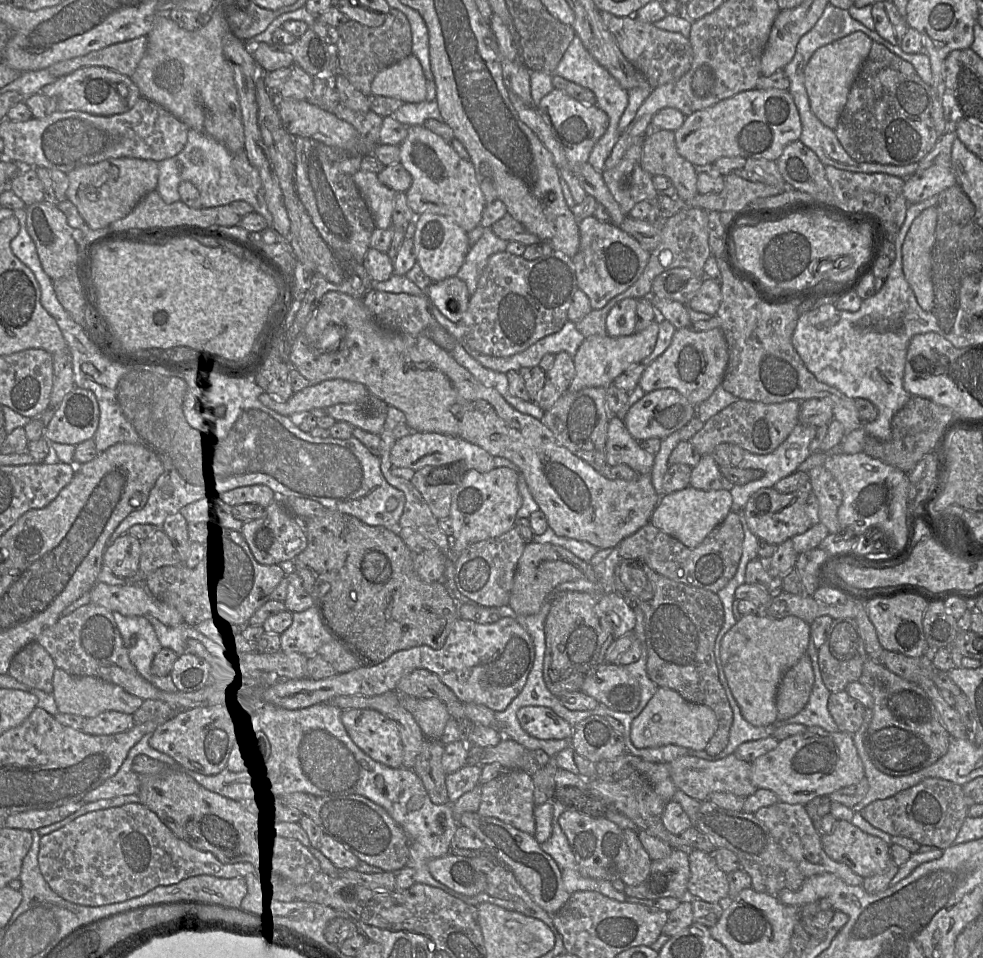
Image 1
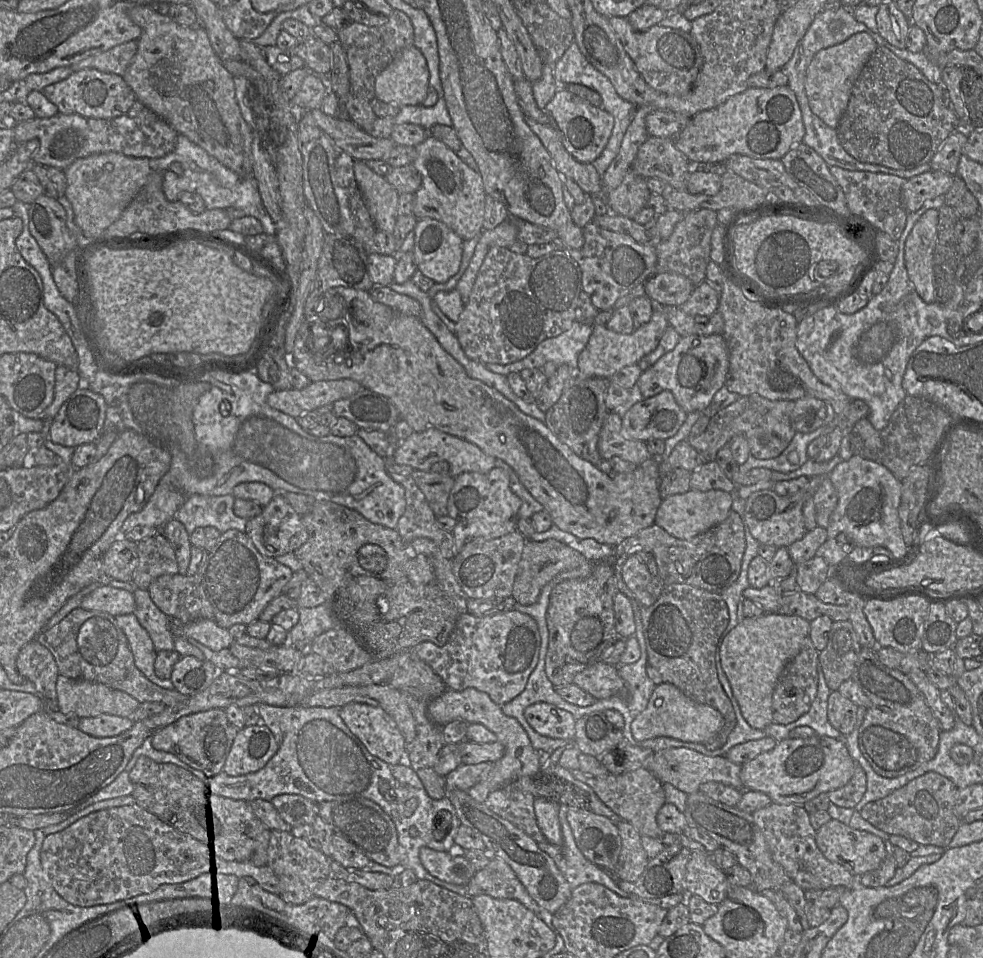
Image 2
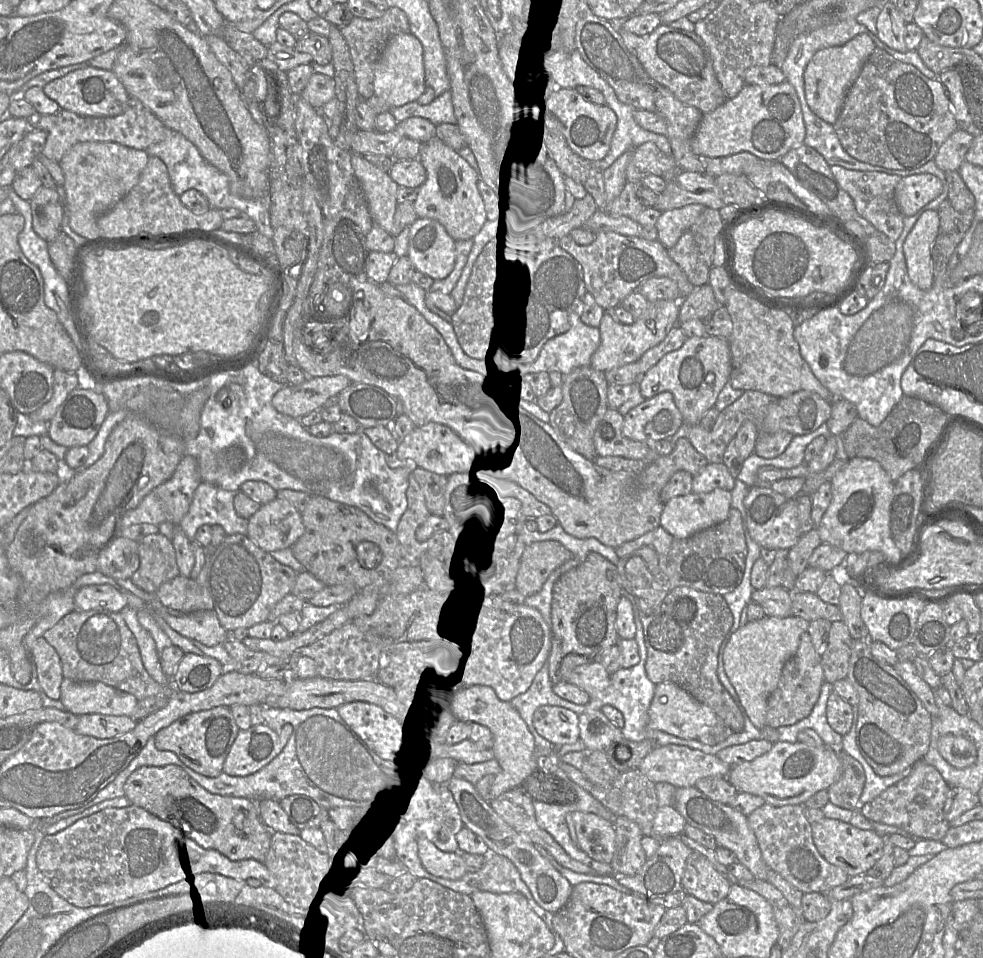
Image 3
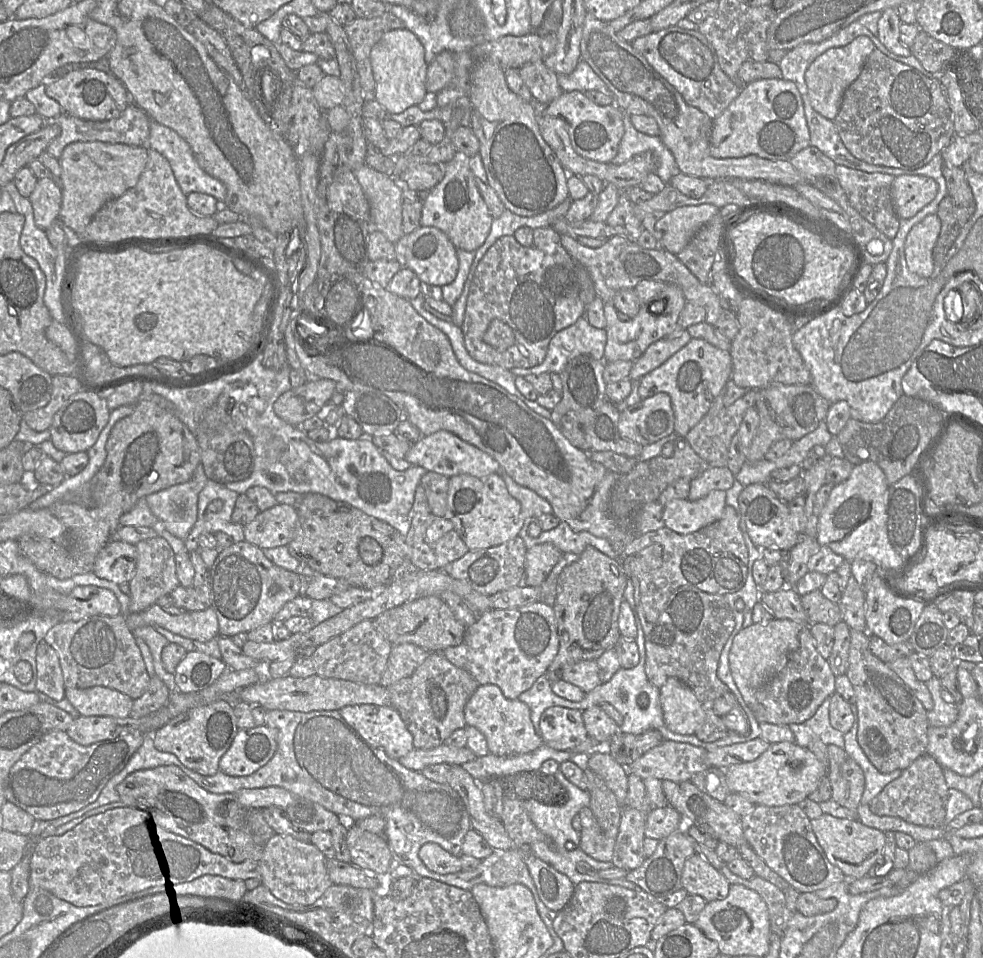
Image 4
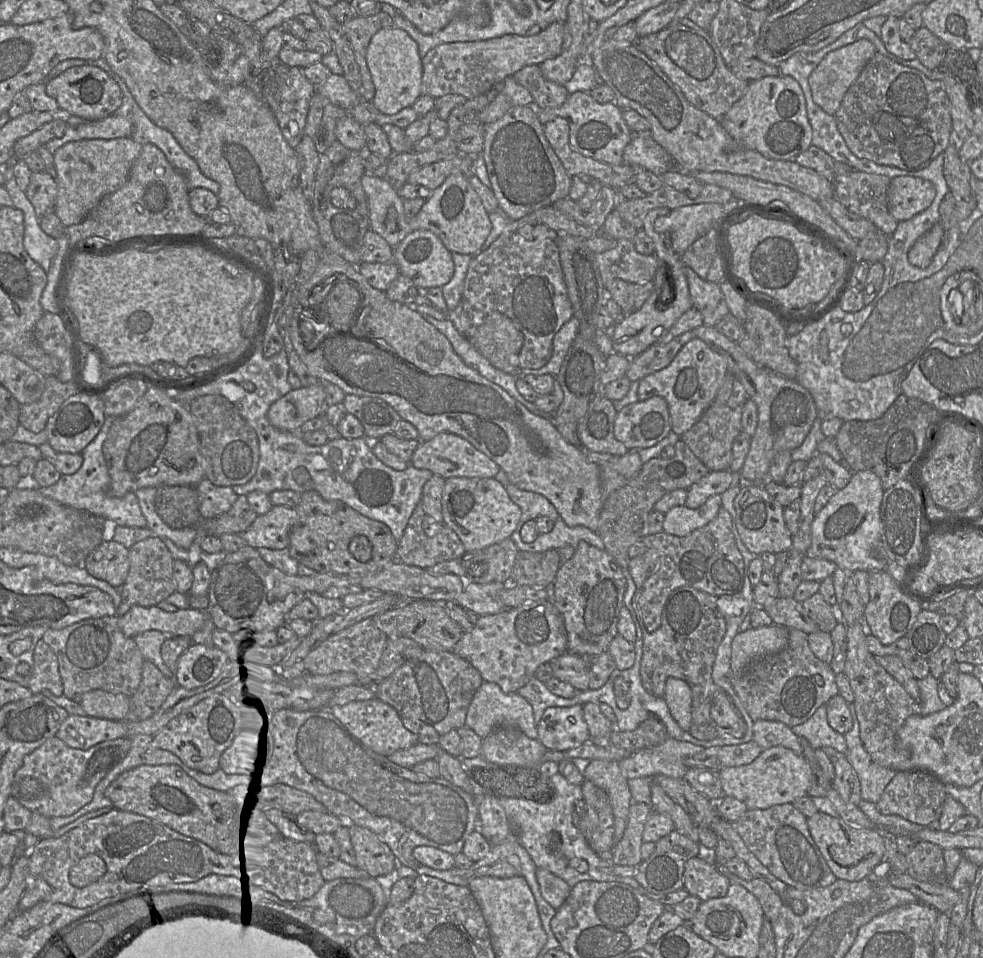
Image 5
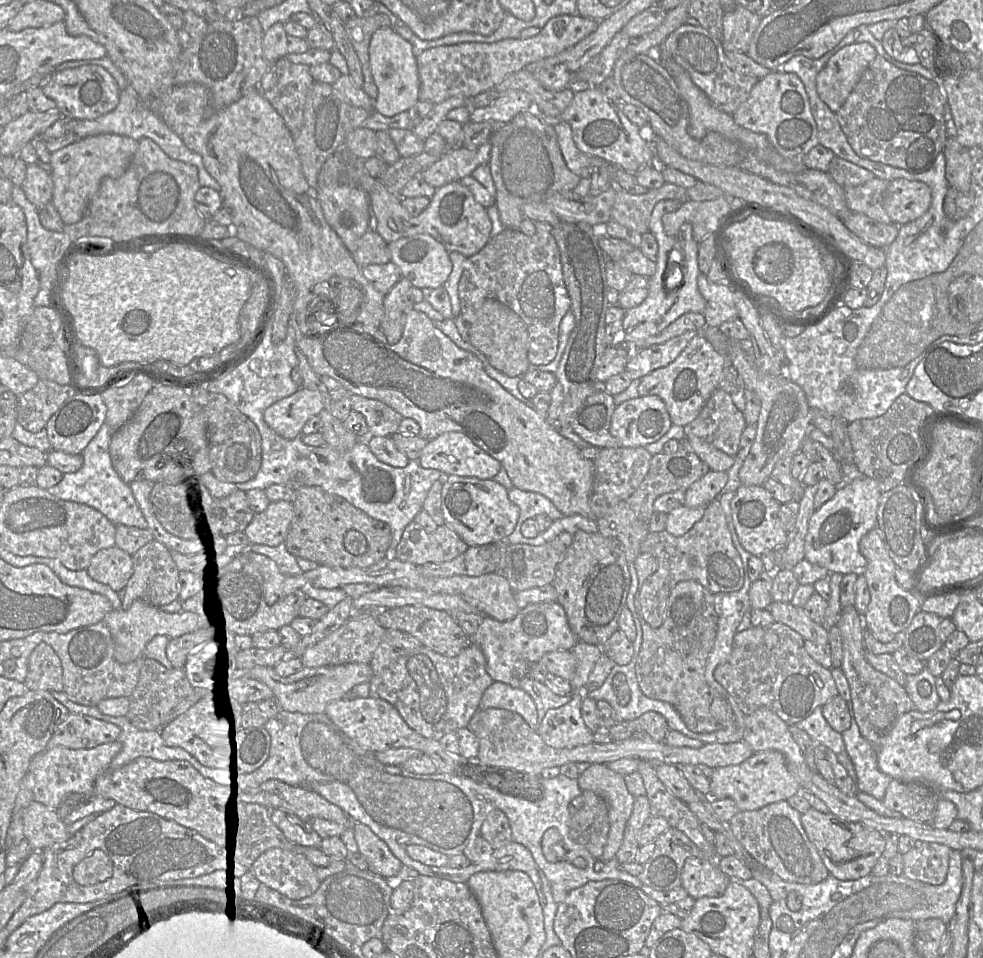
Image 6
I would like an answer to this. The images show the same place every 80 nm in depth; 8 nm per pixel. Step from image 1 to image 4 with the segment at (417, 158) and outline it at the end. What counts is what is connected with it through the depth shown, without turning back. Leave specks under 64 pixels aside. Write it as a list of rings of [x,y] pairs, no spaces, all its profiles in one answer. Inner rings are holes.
[[[456,154],[443,168],[443,179],[429,191],[423,202],[420,226],[440,229],[457,249],[476,251],[489,235],[493,218],[478,190],[468,158]]]

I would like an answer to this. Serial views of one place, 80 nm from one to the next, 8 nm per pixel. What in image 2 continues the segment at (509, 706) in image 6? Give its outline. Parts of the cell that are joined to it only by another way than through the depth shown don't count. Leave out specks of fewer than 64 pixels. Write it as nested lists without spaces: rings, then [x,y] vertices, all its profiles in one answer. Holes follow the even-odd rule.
[[[466,688],[462,691],[446,689],[429,702],[427,712],[430,719],[439,726],[444,726],[453,720],[462,720],[468,724],[480,723],[493,732],[497,741],[505,747],[503,757],[493,763],[489,775],[467,790],[471,798],[477,802],[483,803],[492,791],[519,777],[531,777],[539,771],[537,751],[533,748],[527,733],[515,718],[505,715],[501,706],[494,703],[487,693],[475,688]]]

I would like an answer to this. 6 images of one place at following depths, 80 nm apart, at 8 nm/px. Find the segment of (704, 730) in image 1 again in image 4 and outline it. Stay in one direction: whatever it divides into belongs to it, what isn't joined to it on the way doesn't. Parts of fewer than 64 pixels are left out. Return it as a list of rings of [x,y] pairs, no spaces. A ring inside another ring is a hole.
[[[670,677],[659,688],[665,726],[681,735],[692,735],[705,720],[705,712],[693,691],[679,679]]]

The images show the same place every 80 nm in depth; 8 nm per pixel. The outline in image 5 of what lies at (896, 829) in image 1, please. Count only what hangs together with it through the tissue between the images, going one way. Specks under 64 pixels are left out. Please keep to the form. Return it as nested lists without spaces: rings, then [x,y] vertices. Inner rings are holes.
[[[924,770],[898,771],[876,806],[884,815],[897,815],[919,825],[931,826],[942,813],[946,795],[945,785],[933,774]]]

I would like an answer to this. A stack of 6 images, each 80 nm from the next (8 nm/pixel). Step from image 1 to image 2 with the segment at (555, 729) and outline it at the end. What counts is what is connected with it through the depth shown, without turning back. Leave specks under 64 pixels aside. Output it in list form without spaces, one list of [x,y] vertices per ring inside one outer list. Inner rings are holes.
[[[535,703],[524,710],[528,724],[540,735],[574,740],[576,719],[571,713],[550,703]]]

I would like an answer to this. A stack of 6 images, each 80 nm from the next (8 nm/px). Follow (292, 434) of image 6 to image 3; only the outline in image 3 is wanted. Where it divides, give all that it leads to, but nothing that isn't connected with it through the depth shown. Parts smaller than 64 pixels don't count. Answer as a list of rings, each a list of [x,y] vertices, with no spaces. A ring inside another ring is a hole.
[[[343,375],[308,377],[301,385],[284,385],[272,398],[273,407],[280,413],[300,419],[313,410],[317,410],[332,396],[337,396],[351,384]]]

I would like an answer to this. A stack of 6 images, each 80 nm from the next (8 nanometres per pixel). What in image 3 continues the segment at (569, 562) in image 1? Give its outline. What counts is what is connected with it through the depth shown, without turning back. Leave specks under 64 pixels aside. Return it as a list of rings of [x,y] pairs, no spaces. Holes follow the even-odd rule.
[[[555,540],[535,541],[523,550],[515,588],[524,596],[539,592],[549,575],[573,558],[573,554]]]

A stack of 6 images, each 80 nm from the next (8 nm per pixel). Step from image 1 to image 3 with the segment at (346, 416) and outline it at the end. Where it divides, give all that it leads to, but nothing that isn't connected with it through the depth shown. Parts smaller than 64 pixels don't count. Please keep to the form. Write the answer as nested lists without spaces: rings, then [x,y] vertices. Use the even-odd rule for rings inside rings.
[[[351,383],[338,395],[342,413],[352,416],[363,428],[391,427],[402,409],[384,390],[362,383]]]

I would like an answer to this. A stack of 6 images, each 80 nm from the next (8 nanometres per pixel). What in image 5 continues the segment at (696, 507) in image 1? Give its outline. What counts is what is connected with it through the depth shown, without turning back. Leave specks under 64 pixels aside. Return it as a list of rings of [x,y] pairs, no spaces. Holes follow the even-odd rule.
[[[712,495],[697,509],[685,505],[671,508],[664,517],[663,531],[677,537],[684,537],[712,521],[722,507],[721,495]]]

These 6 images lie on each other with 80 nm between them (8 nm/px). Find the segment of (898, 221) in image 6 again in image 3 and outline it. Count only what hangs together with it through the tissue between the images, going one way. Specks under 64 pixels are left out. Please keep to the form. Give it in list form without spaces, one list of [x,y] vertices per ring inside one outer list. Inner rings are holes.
[[[933,174],[902,177],[895,188],[895,201],[901,214],[910,217],[936,199],[943,191],[943,182]]]

